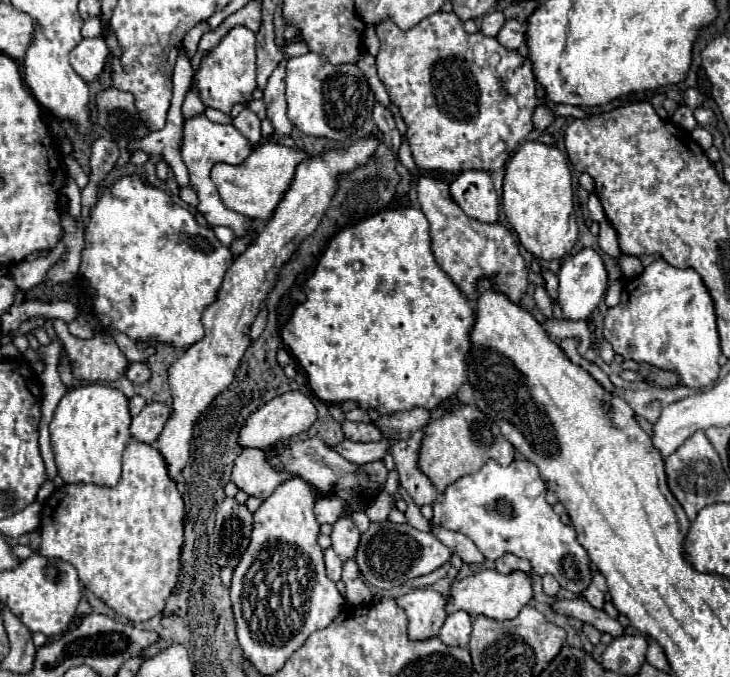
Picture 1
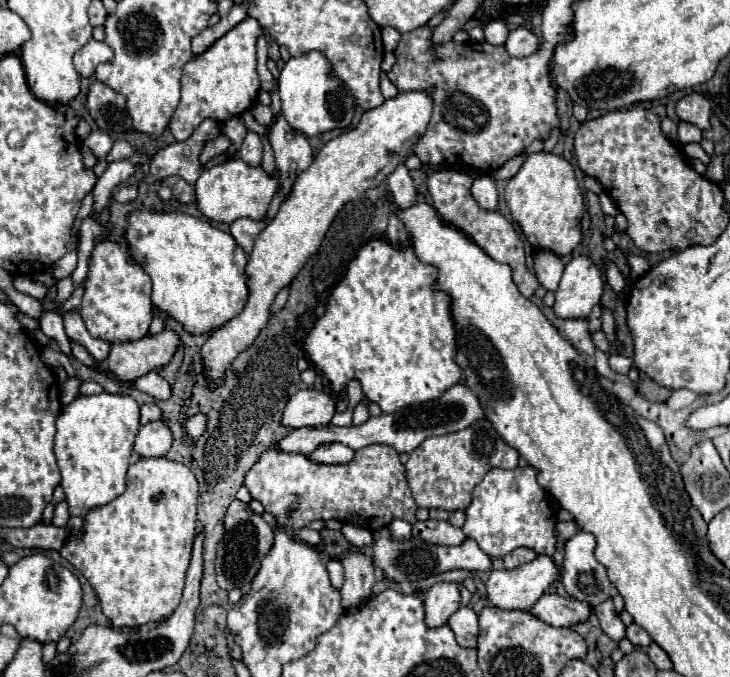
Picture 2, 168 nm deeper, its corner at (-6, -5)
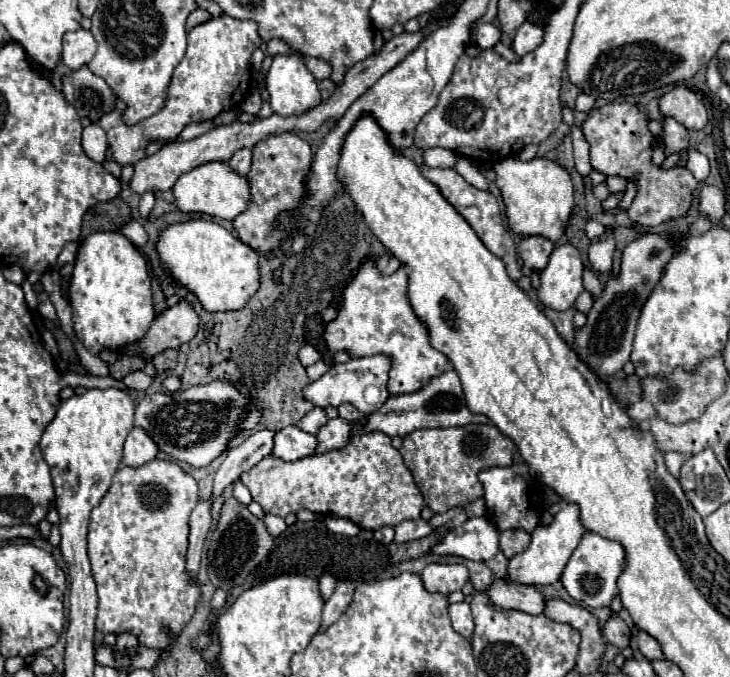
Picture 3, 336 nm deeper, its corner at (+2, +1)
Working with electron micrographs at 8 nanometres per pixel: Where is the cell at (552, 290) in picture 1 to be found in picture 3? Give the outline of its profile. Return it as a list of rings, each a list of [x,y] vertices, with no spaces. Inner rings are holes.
[[[527,236],[521,240],[517,252],[523,260],[523,274],[531,274],[531,270],[543,270],[547,266],[549,254],[553,252],[553,242],[543,236]]]

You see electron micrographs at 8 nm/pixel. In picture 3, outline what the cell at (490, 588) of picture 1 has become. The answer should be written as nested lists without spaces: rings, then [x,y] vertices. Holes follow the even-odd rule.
[[[565,504],[561,508],[561,512],[553,516],[551,524],[537,526],[533,530],[529,548],[509,560],[507,578],[513,580],[513,582],[519,582],[519,584],[527,584],[527,586],[557,582],[561,578],[561,572],[563,572],[569,556],[573,554],[575,546],[579,544],[579,540],[583,538],[585,532],[587,530],[585,530],[585,526],[581,524],[581,518],[579,518],[579,506],[577,504]]]

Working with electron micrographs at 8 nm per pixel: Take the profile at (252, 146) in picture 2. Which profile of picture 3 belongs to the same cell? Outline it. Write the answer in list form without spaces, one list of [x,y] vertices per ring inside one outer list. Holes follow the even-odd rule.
[[[247,148],[237,150],[237,152],[231,156],[229,166],[231,166],[231,170],[235,170],[237,174],[245,176],[245,174],[249,172],[249,168],[251,168],[251,150],[247,150]]]

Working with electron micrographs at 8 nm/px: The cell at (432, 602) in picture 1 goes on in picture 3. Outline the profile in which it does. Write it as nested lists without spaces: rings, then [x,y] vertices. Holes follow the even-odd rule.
[[[429,564],[421,572],[421,578],[429,592],[449,594],[463,588],[469,580],[469,570],[463,564]]]

